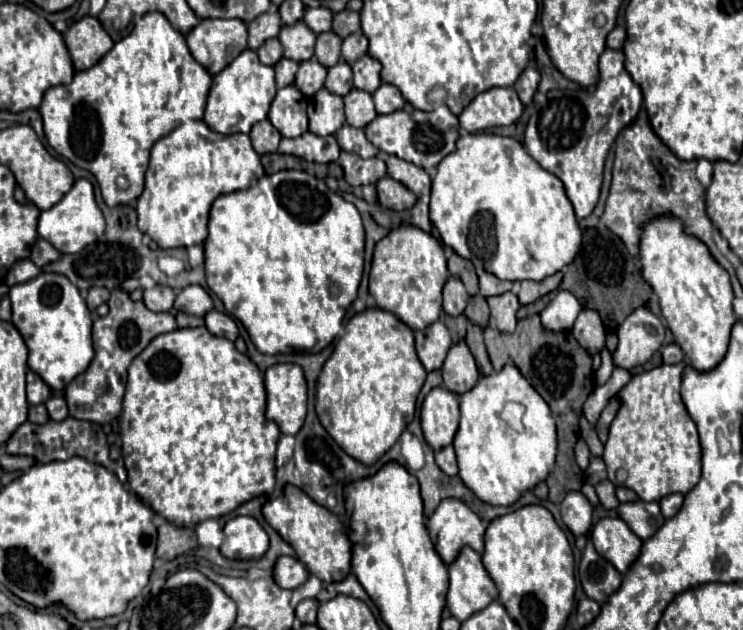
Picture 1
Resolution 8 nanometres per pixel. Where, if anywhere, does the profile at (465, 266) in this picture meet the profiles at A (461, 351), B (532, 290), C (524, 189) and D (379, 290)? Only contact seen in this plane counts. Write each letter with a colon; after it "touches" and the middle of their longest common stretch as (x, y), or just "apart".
A: apart
B: apart
C: touches (462, 257)
D: touches (446, 262)

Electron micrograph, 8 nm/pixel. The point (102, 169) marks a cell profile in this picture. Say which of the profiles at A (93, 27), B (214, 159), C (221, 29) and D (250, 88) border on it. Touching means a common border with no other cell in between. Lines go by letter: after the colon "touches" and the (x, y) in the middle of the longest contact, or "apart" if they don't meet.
A: touches (97, 61)
B: touches (174, 128)
C: touches (194, 57)
D: touches (207, 96)

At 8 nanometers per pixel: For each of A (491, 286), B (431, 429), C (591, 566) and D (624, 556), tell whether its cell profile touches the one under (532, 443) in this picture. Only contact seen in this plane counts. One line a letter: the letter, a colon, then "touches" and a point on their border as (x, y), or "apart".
A: apart
B: touches (459, 419)
C: apart
D: apart

